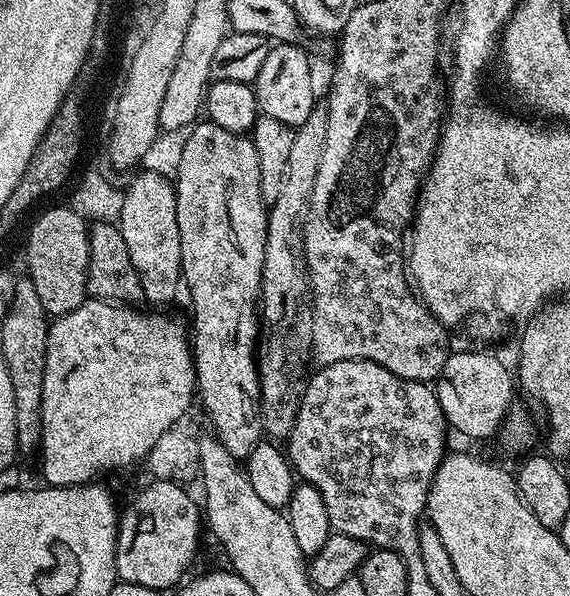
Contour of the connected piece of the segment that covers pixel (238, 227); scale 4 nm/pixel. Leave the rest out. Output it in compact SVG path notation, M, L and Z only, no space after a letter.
M202 120L189 131L184 152L181 153L180 166L174 182L176 192L176 224L180 228L180 256L182 257L182 281L184 290L190 293L190 302L194 305L194 326L192 322L192 353L194 356L194 377L196 394L210 413L210 426L213 436L237 460L244 460L264 438L262 425L262 397L260 396L260 380L256 347L260 342L260 310L256 303L262 293L262 269L264 268L264 248L266 247L267 203L262 200L260 192L260 160L256 160L256 148L246 134L228 132L228 128L220 128L215 122Z

